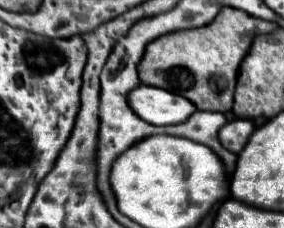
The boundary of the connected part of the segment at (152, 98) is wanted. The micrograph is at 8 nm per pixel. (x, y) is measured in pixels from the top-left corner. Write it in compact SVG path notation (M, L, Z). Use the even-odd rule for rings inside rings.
M139 84L137 88L133 88L127 94L127 102L141 120L155 126L181 124L195 112L195 106L191 106L187 98L147 84Z

